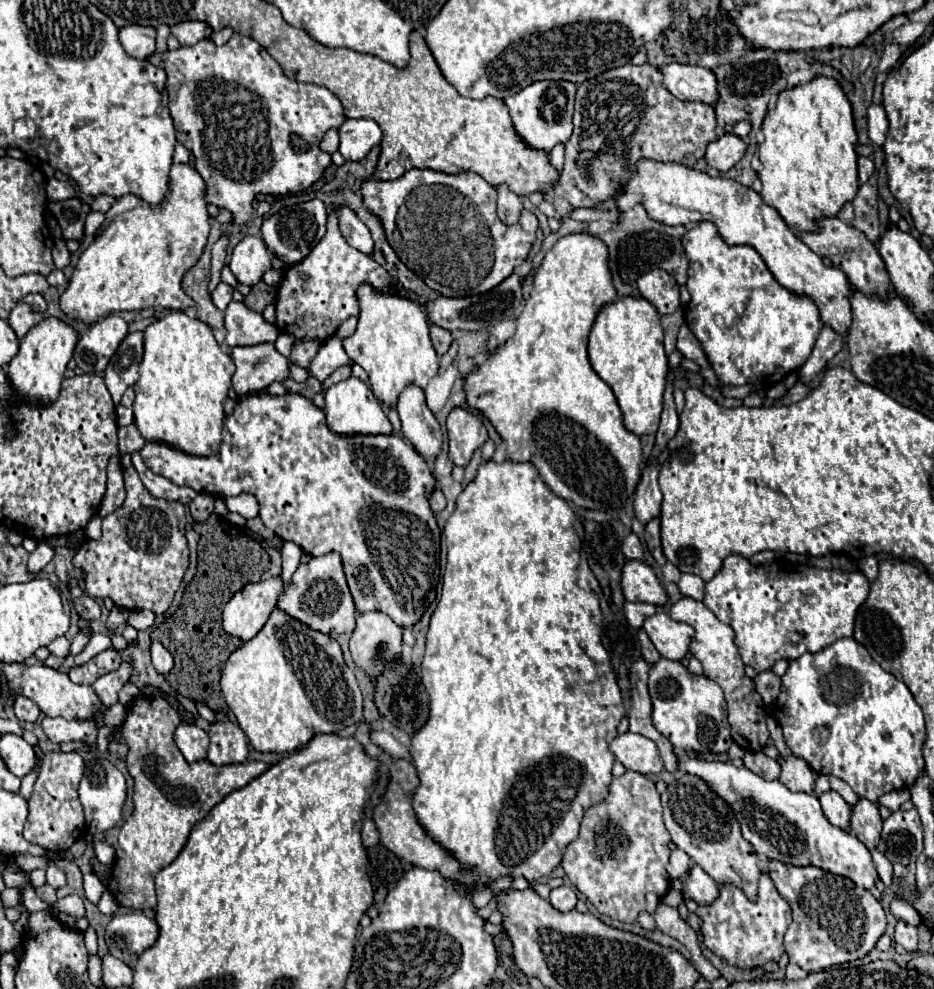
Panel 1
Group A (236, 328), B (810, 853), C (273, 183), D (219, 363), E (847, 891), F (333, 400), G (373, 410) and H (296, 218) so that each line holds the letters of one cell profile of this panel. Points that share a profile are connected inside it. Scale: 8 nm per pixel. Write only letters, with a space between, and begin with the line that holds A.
A
B
C
D
E
F G
H

